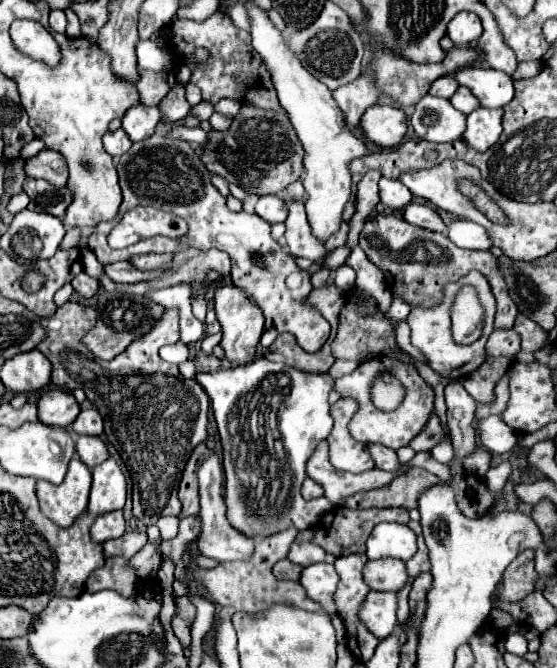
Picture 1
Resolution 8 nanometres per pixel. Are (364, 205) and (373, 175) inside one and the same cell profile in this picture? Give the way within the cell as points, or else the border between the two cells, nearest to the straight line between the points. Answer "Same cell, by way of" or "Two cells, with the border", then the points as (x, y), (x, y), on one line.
Same cell, by way of (366, 184)

